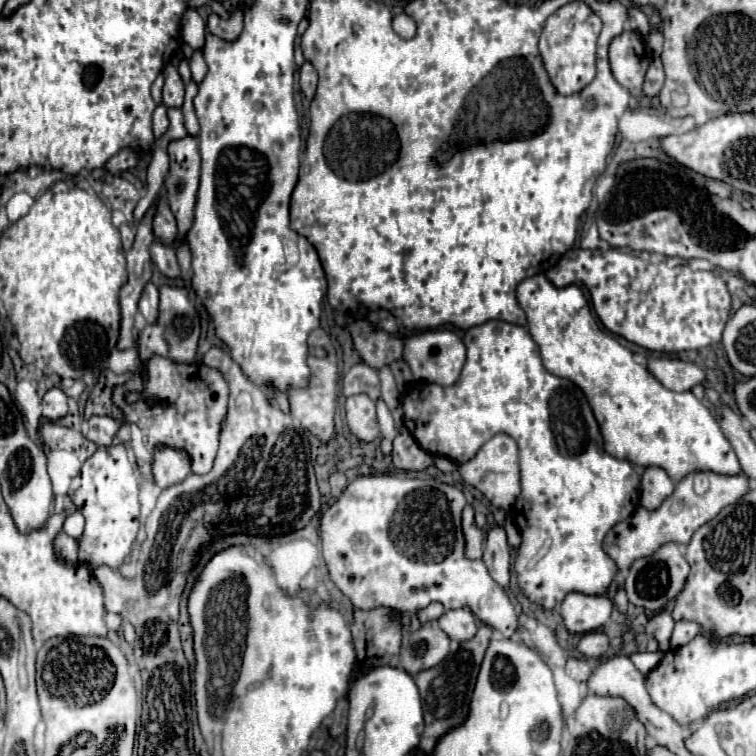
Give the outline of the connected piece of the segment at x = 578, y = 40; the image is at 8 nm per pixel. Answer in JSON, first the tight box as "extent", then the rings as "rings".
{"extent":[539,2,601,94],"rings":[[[585,2],[565,4],[547,18],[539,40],[539,52],[543,56],[545,70],[549,72],[549,78],[559,94],[577,94],[595,78],[595,50],[599,32],[601,18]]]}

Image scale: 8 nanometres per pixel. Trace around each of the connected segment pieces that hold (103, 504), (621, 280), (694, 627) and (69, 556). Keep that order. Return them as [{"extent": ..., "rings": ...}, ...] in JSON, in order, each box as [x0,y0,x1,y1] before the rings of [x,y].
[{"extent":[69,442,143,570],"rings":[[[119,442],[115,446],[99,448],[91,458],[87,458],[69,486],[69,498],[85,516],[85,530],[79,538],[79,562],[87,564],[89,570],[103,564],[109,568],[121,568],[143,528],[135,470],[135,458],[129,454],[127,446]]]},{"extent":[545,248,731,352],"rings":[[[571,248],[545,276],[557,288],[585,284],[595,314],[607,330],[657,352],[699,350],[719,344],[731,312],[727,284],[713,272],[693,272],[689,266],[667,266],[665,262],[653,264],[615,248]]]},{"extent":[671,622,703,648],"rings":[[[677,622],[675,630],[673,630],[673,638],[671,638],[671,646],[679,648],[683,644],[687,644],[689,640],[693,640],[695,636],[699,636],[703,632],[703,628],[695,622]]]},{"extent":[53,532,77,564],"rings":[[[59,532],[53,540],[53,546],[61,560],[65,560],[67,564],[77,564],[77,540],[75,538]]]}]

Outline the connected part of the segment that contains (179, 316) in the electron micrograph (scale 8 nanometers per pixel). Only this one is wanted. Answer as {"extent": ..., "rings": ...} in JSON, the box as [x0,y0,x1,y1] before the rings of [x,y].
{"extent":[139,286,199,380],"rings":[[[161,286],[159,288],[159,316],[155,324],[147,324],[139,332],[139,360],[141,360],[141,374],[147,380],[147,362],[151,356],[163,356],[177,364],[197,364],[197,340],[199,340],[199,316],[195,306],[187,298],[185,288],[175,286]]]}

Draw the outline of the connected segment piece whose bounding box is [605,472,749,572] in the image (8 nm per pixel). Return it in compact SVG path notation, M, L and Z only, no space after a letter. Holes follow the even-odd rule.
M691 472L677 482L675 492L661 504L661 508L649 512L639 506L631 518L617 524L605 538L605 552L617 562L621 572L627 572L637 558L651 556L653 552L657 552L657 548L661 548L667 542L689 544L693 532L699 526L713 520L725 504L737 502L747 490L749 490L749 478L745 474L723 476L715 472ZM695 478L709 478L709 486L705 488L705 492L699 494L695 490Z

